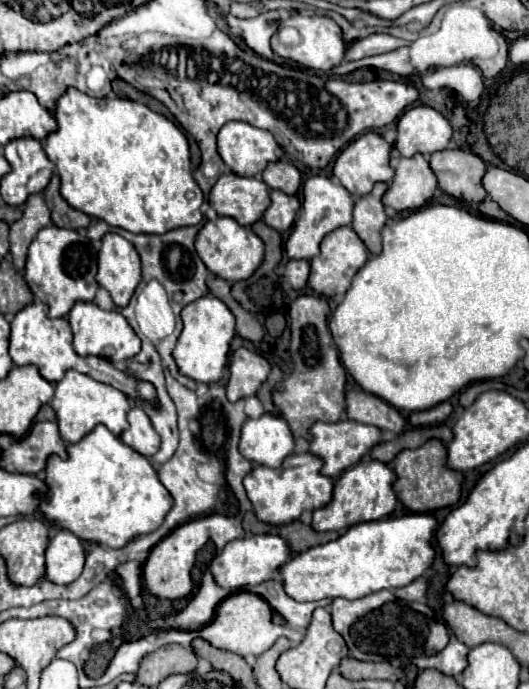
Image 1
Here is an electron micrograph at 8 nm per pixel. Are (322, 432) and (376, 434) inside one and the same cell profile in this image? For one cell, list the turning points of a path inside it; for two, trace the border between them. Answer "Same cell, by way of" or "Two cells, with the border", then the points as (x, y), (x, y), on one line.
Same cell, by way of (321, 431)

